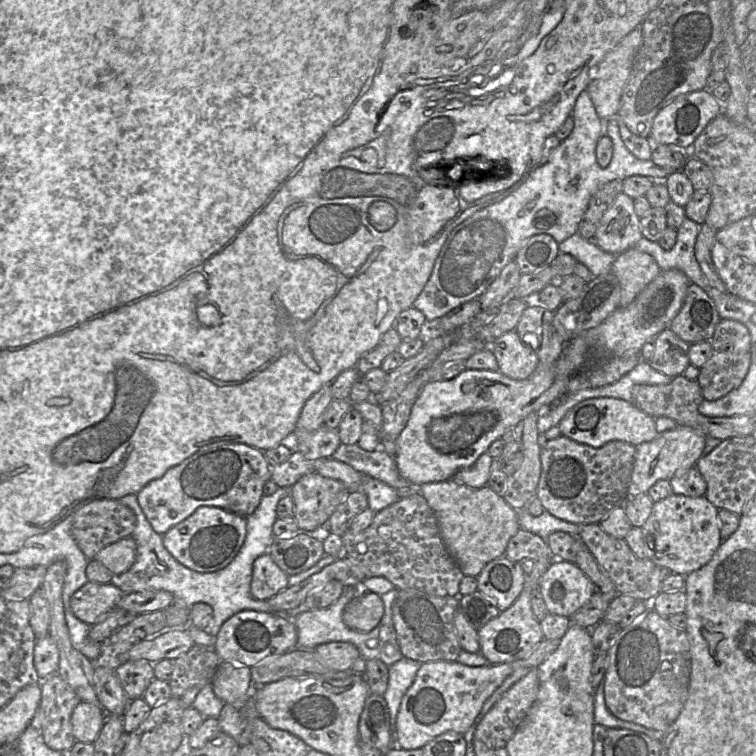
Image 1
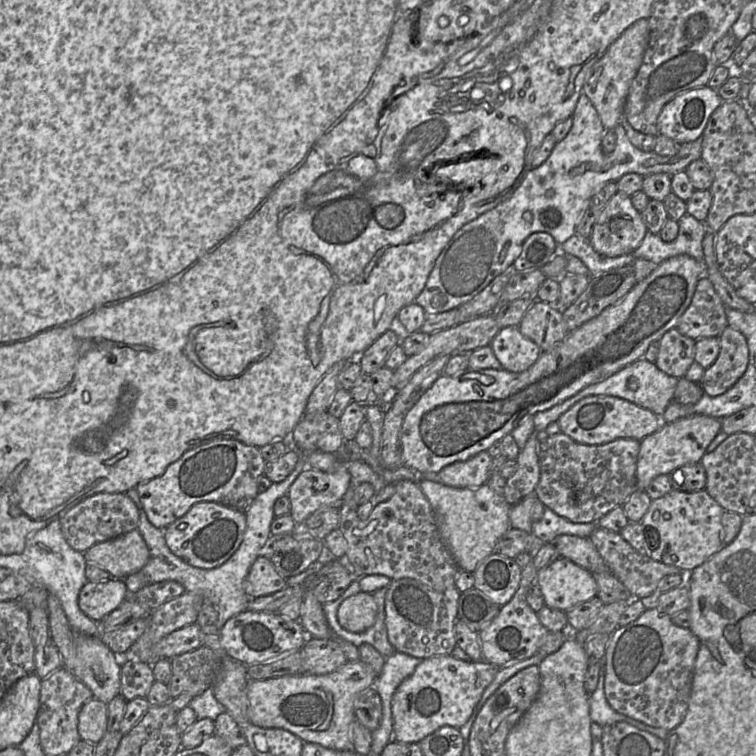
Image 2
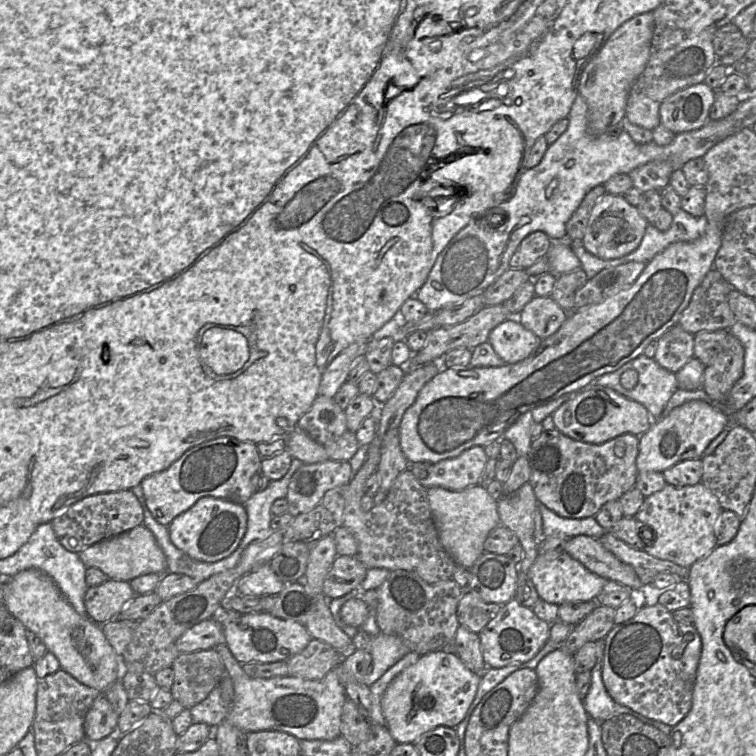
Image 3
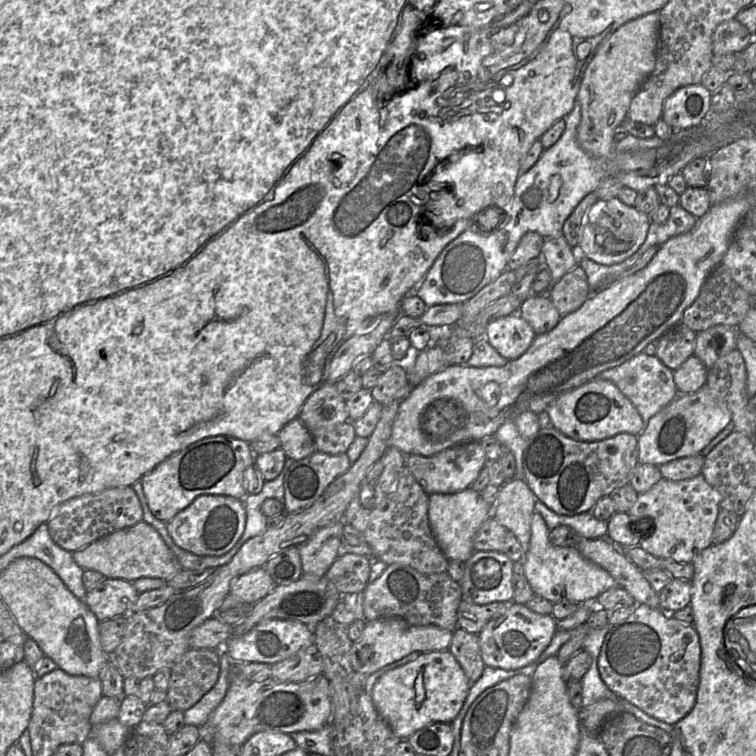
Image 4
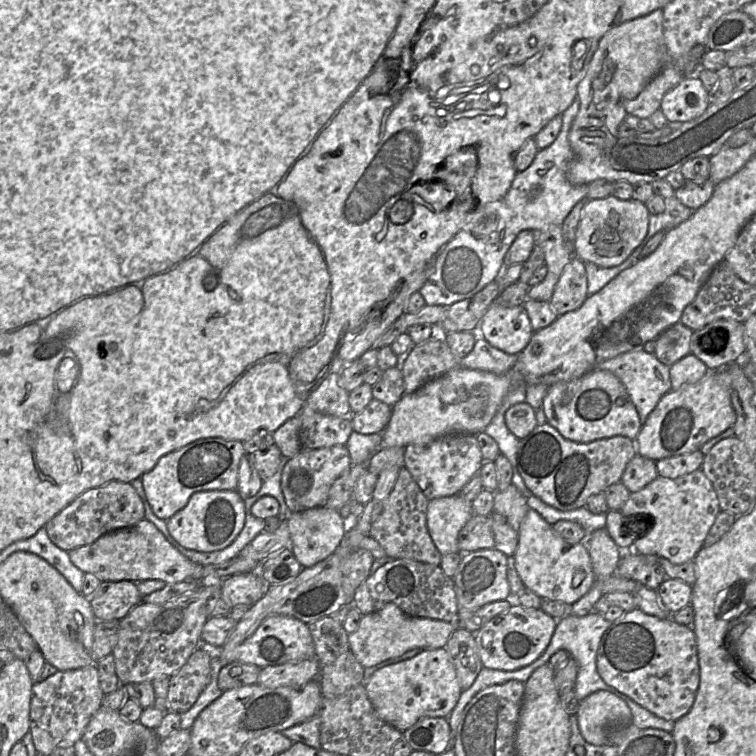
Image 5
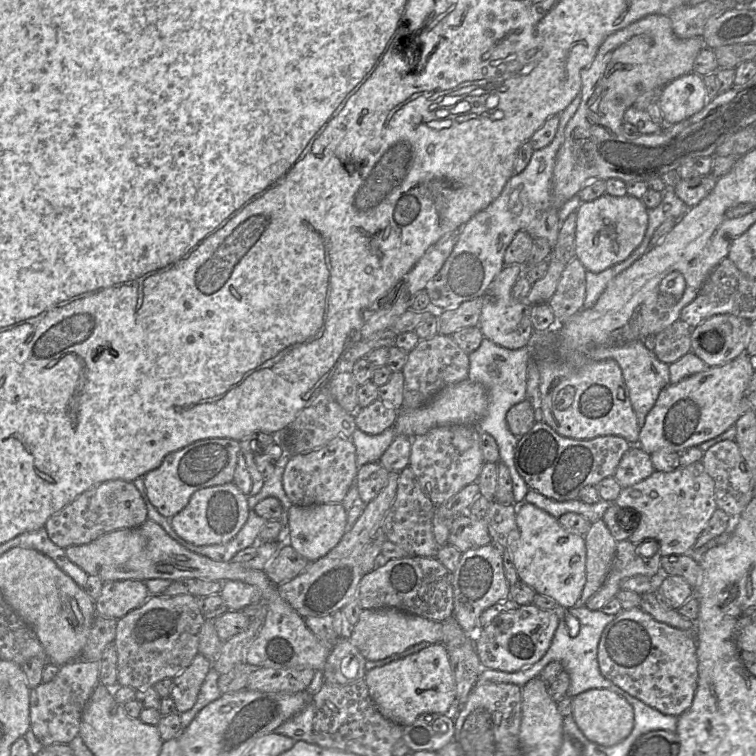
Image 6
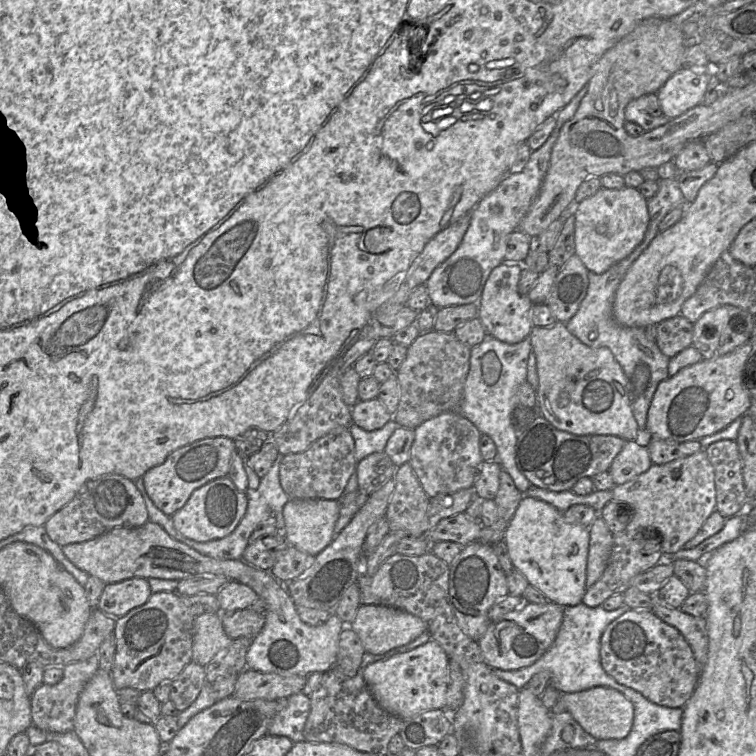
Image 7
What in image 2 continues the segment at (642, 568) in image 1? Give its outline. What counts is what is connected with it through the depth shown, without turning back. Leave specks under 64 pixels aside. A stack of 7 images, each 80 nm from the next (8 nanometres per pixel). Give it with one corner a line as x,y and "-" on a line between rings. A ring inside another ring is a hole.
597,526
589,539
603,558
608,570
629,590
632,599
642,599
651,596
658,590
659,582
662,578
682,573
675,566
655,561
647,555
640,554
618,532

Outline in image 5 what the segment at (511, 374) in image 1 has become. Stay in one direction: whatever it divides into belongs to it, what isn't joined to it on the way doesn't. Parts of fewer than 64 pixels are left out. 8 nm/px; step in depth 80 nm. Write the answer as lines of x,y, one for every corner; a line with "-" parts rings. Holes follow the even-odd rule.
492,302
478,327
479,336
508,354
518,355
533,336
533,328
523,305
501,306

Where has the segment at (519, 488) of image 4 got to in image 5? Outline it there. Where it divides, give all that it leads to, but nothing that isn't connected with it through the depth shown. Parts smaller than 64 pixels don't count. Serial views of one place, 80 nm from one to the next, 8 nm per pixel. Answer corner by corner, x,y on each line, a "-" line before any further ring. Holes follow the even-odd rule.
513,484
503,491
496,490
494,493
493,512
503,515
516,531
519,531
520,524
529,509
527,497

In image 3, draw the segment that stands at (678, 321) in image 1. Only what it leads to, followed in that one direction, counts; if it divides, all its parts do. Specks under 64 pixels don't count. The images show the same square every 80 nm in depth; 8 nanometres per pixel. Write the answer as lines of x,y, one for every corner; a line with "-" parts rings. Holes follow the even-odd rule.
711,269
694,290
678,324
693,335
701,331
729,330
737,321
728,301
731,289
722,275

